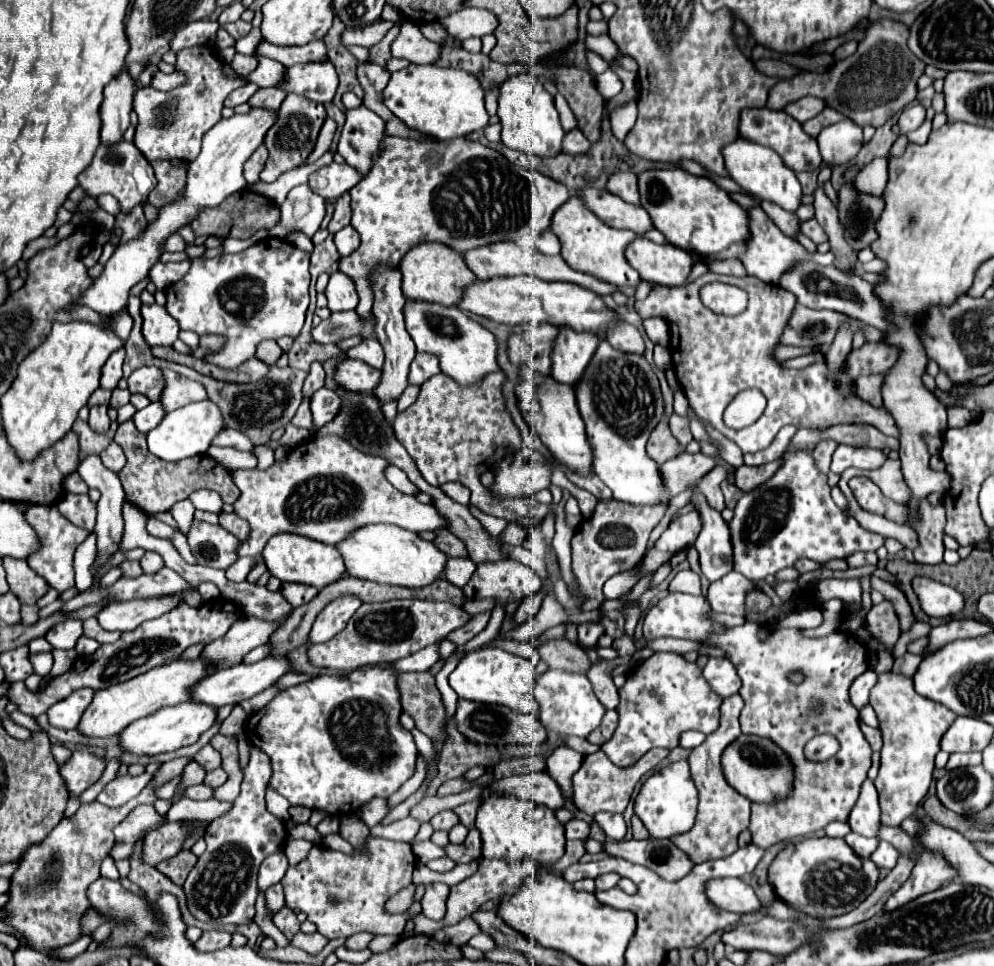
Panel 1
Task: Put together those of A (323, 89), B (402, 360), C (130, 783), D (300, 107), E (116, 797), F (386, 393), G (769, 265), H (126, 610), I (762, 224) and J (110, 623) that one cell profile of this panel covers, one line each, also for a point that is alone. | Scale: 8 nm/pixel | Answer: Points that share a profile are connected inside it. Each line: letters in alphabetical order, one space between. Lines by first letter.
A
B F
C E
D
G I
H J

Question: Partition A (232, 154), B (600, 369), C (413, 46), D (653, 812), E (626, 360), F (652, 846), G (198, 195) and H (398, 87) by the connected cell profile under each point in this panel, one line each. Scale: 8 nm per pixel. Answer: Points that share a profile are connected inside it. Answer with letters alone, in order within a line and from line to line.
A G
B E
C
D
F
H

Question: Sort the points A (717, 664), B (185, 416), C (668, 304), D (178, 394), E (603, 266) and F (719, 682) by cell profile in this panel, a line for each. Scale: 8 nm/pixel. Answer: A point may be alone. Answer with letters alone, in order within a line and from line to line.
A F
B
C
D
E

